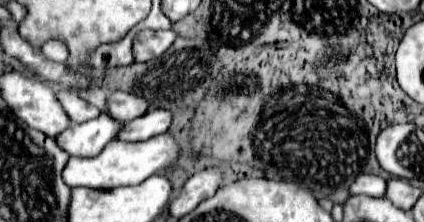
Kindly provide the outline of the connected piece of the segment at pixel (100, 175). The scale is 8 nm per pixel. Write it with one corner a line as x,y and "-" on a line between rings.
167,132
153,136
145,142
113,140
113,142
109,142
109,146
105,146
105,150
101,150
101,154
97,154
93,158
71,156
63,170
63,182
71,188
85,186
85,188
95,188
95,190
111,190
111,188
119,188
119,186
139,184
145,178
169,168
177,156
179,156
179,146

